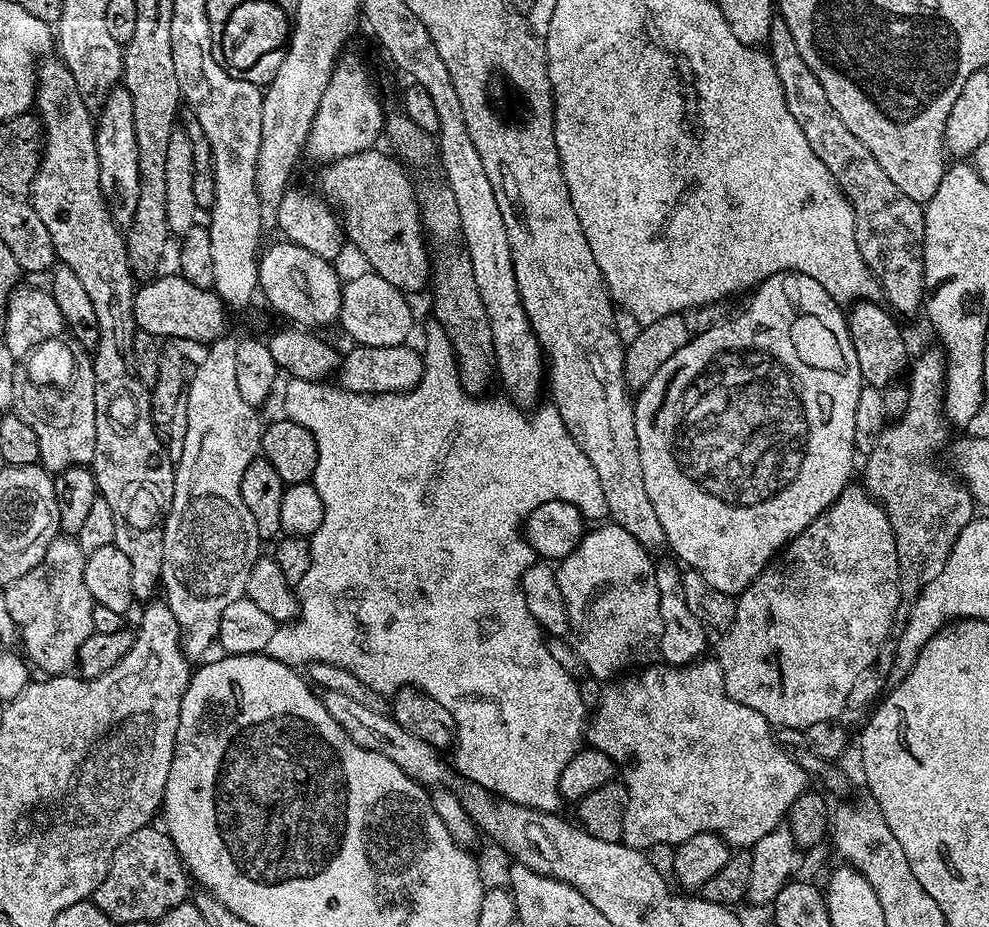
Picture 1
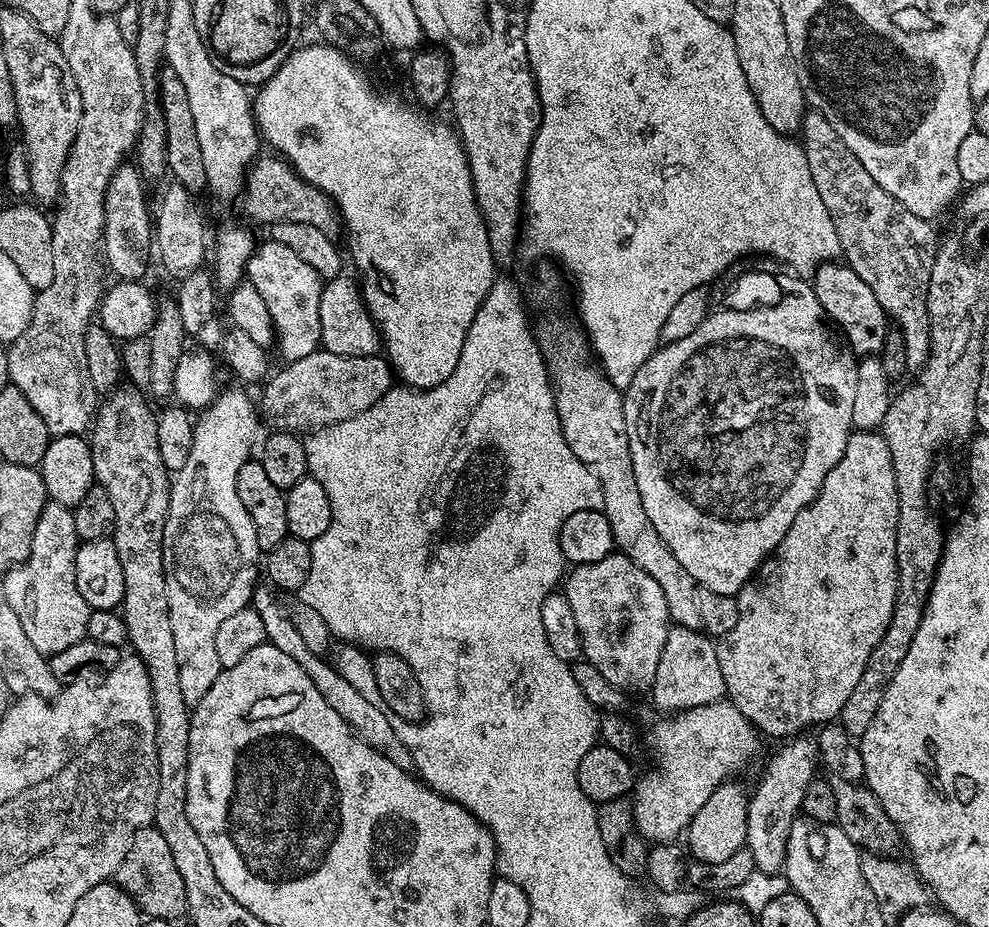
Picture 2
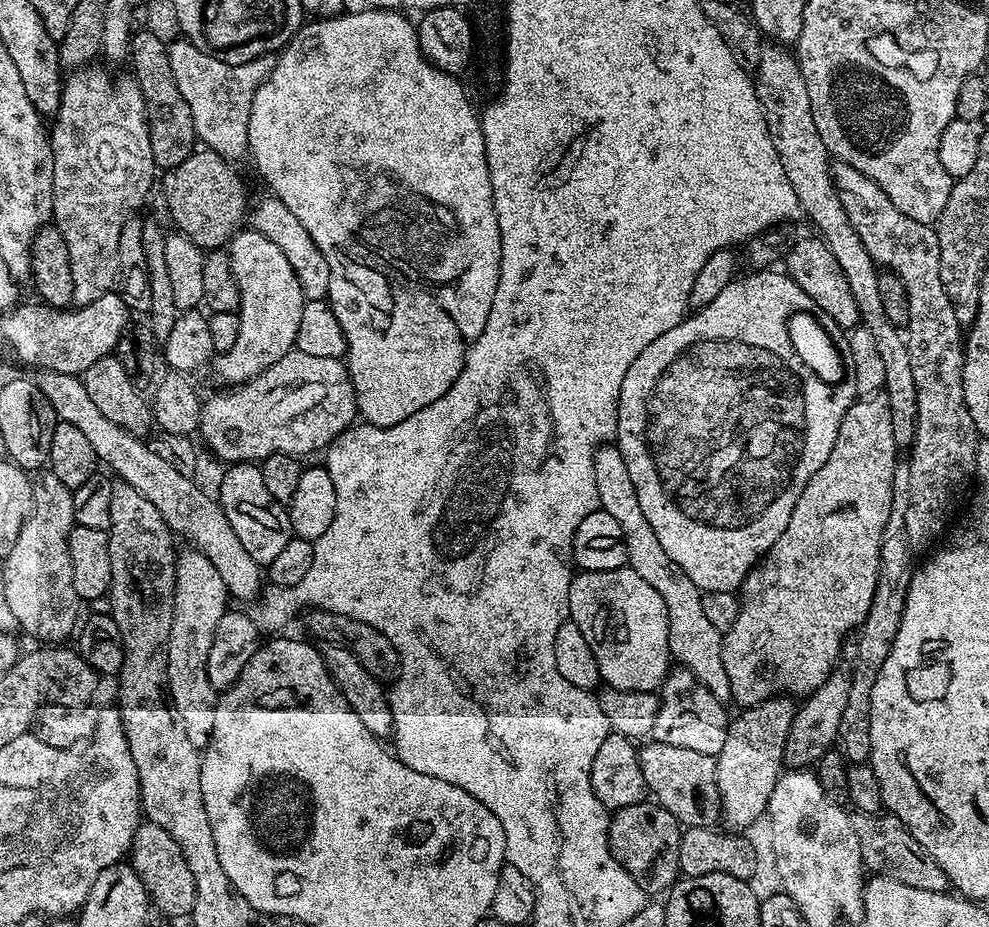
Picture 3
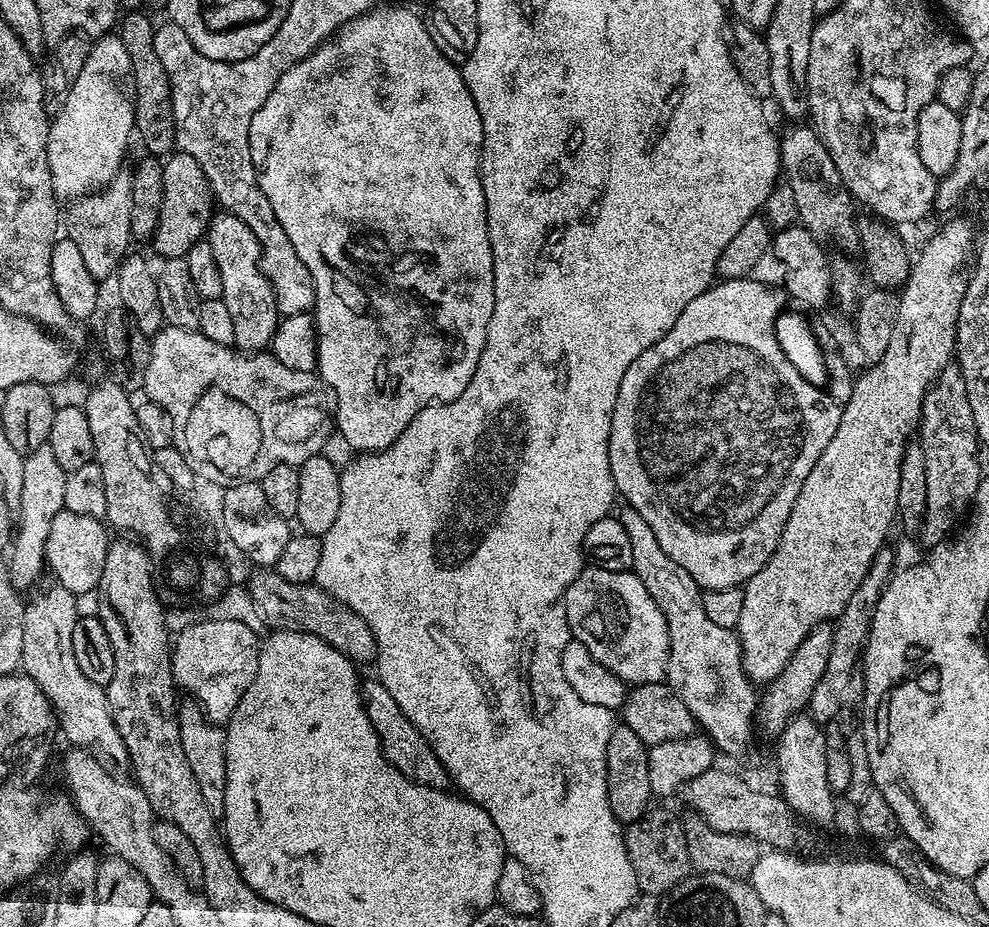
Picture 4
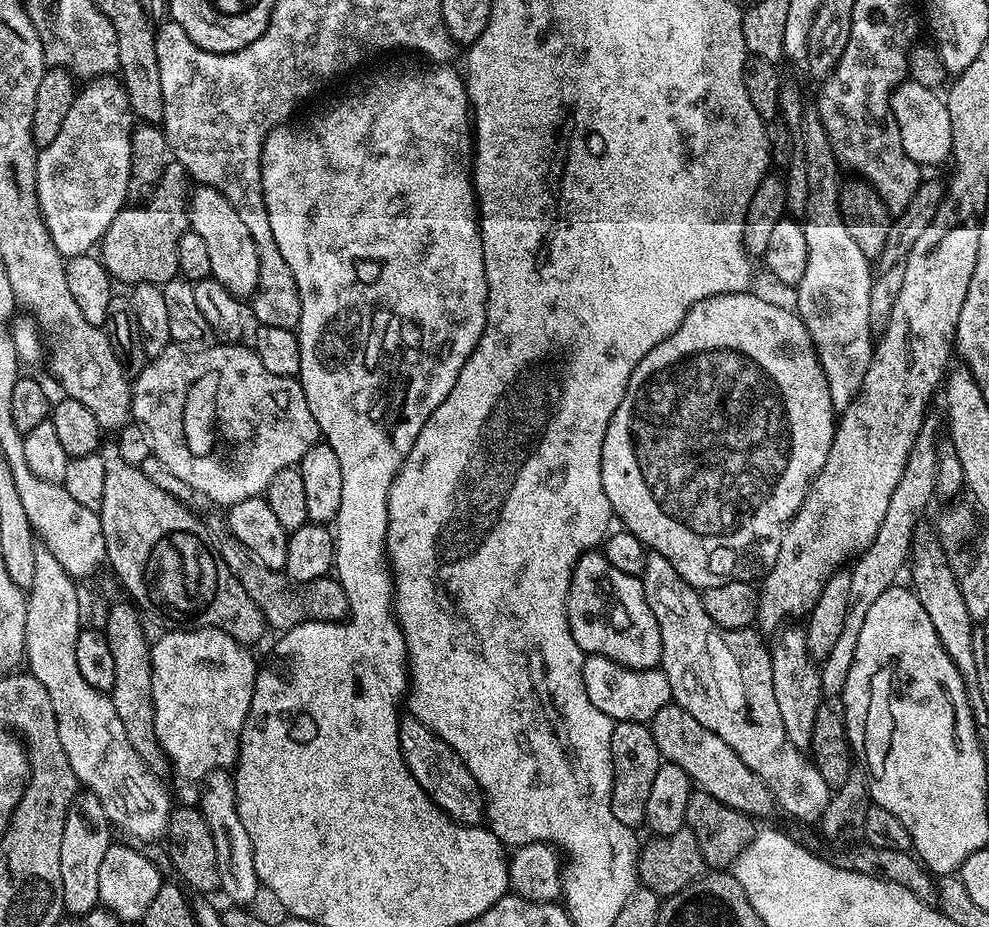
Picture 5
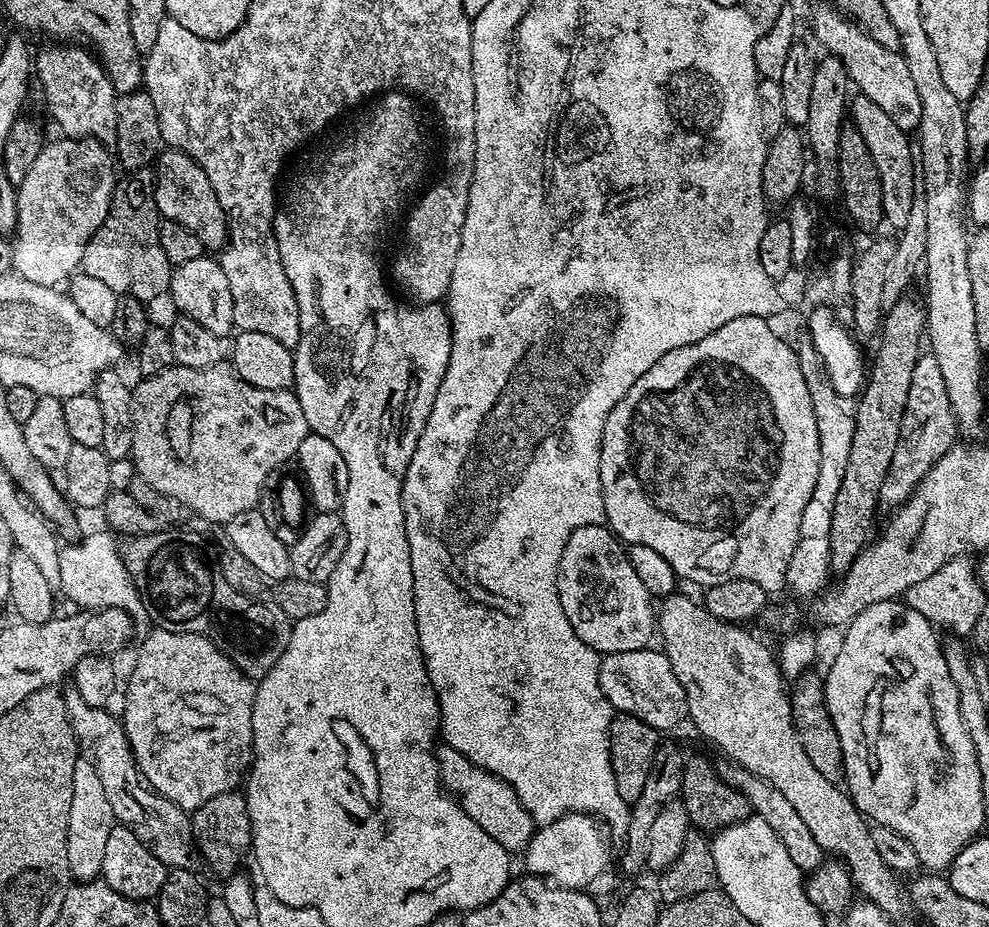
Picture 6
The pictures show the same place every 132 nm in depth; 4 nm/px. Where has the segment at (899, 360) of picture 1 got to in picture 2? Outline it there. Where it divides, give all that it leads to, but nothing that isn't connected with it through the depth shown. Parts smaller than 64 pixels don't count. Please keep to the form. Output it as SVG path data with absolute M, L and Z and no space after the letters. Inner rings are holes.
M847 262L821 264L810 283L825 317L840 327L841 334L848 339L847 347L857 357L874 356L883 350L883 340L890 329L888 315L882 310L878 298L874 298L874 290L870 290L870 286L866 286L866 282L854 274Z

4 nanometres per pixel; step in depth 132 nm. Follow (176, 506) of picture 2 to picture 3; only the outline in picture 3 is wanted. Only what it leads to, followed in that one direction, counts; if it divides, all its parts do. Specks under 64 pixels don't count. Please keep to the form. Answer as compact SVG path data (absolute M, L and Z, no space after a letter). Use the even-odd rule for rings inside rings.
M177 555L176 593L172 603L172 625L168 639L168 683L166 695L175 708L186 735L194 746L203 750L214 730L214 710L218 689L208 677L208 655L225 612L230 608L230 595L222 577L207 558Z

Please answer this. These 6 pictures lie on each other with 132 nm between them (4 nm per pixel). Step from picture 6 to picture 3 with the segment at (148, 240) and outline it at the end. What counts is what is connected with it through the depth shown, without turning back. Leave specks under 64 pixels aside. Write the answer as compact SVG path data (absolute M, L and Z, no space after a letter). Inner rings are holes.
M197 150L190 154L190 158L186 158L186 162L182 162L178 166L167 169L162 176L162 184L164 180L164 200L168 203L168 212L172 215L173 222L176 223L176 226L174 226L175 231L188 238L190 242L196 244L197 247L203 250L224 248L228 241L245 227L246 217L250 212L250 199L248 200L247 194L244 193L244 180L238 173L235 172L234 169L231 168L230 165L227 164L228 162L229 161L225 159L225 157L220 156L217 152Z

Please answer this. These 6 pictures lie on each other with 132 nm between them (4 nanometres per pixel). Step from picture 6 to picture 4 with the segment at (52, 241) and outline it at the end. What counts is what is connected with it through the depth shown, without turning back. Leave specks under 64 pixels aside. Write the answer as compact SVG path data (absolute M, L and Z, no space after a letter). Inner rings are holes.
M112 32L97 37L89 47L86 63L70 90L70 98L66 98L66 106L62 106L62 110L55 113L48 130L50 174L54 190L61 201L75 202L93 190L103 189L121 175L121 166L135 131L134 97L132 63L130 54L126 54L122 38Z

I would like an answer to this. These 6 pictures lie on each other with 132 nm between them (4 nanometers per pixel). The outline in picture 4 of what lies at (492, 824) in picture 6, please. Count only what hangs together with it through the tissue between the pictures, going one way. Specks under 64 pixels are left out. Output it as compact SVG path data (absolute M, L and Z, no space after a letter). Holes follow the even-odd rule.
M379 678L371 679L365 679L362 684L364 709L378 734L386 759L403 776L422 786L447 789L450 784L448 771L442 766L436 751L428 745L424 735L414 726L414 722L410 722L410 718L406 718L406 714L402 714L402 709L398 707L398 702L394 702L390 690L386 690L386 686L382 686Z

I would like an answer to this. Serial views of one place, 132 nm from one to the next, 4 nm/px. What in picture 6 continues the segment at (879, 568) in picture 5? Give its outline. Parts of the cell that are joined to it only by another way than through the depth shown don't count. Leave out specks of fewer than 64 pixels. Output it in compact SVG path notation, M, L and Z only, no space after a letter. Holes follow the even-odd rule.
M931 354L921 355L910 378L910 394L906 394L906 410L898 446L890 461L890 470L886 470L886 479L882 482L880 508L901 508L916 493L917 486L924 481L926 474L930 474L932 467L957 443L956 436L956 415L950 406L950 394L946 394L946 381L942 378L942 369L938 367L938 358Z

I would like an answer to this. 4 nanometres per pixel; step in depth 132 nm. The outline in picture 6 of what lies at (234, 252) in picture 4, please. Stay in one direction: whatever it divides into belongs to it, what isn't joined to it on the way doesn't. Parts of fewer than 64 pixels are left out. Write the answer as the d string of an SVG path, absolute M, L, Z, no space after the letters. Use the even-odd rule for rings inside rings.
M164 150L155 161L154 175L156 208L161 217L178 222L178 226L186 226L186 230L198 237L205 249L223 249L228 242L228 219L218 202L218 194L214 194L214 186L210 186L210 178L206 178L206 170L202 170L202 166L198 166L198 162L185 152Z

